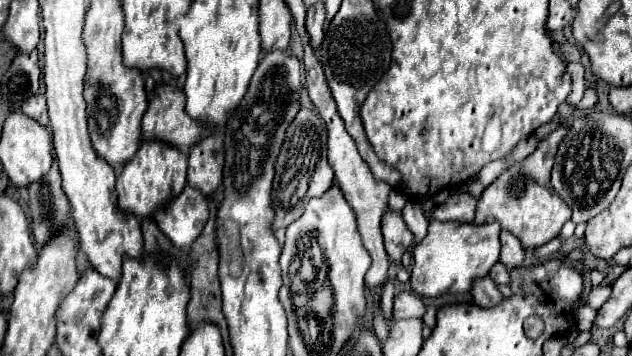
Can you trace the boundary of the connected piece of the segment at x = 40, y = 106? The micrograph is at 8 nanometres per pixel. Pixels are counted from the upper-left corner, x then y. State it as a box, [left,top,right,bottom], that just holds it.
[22,93,50,127]

